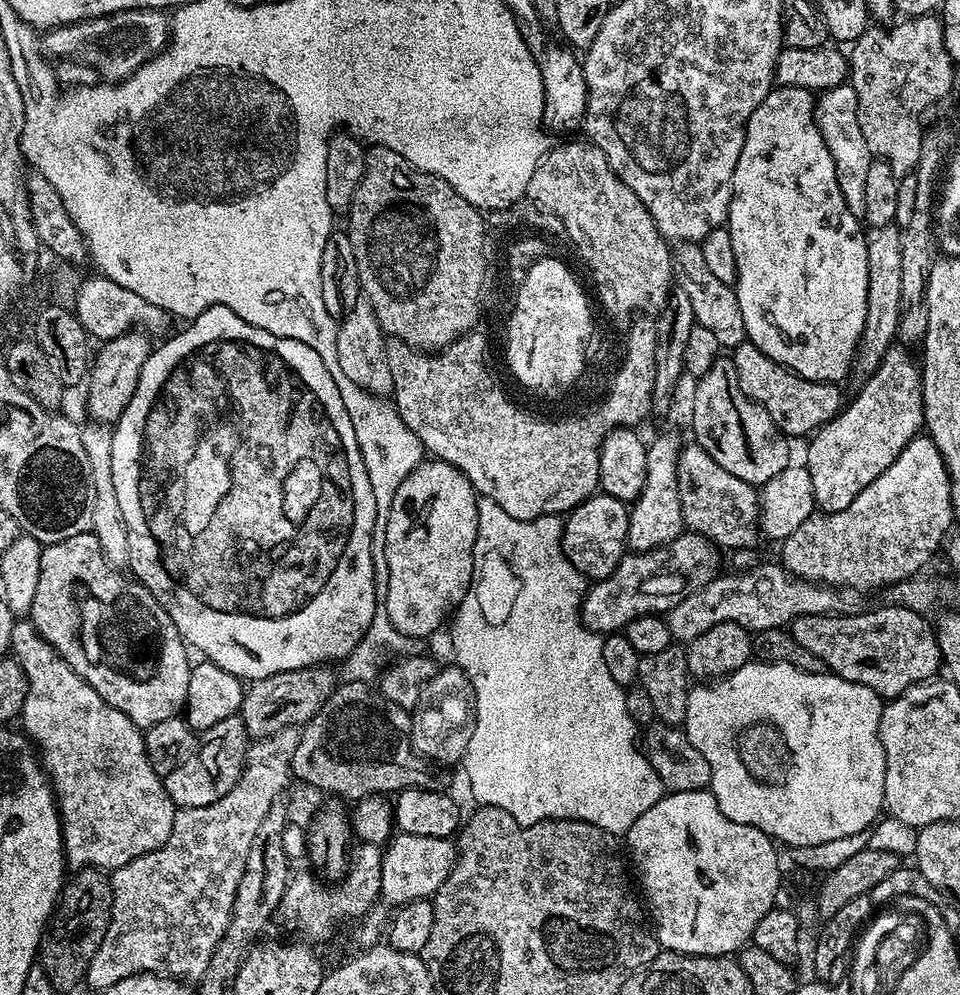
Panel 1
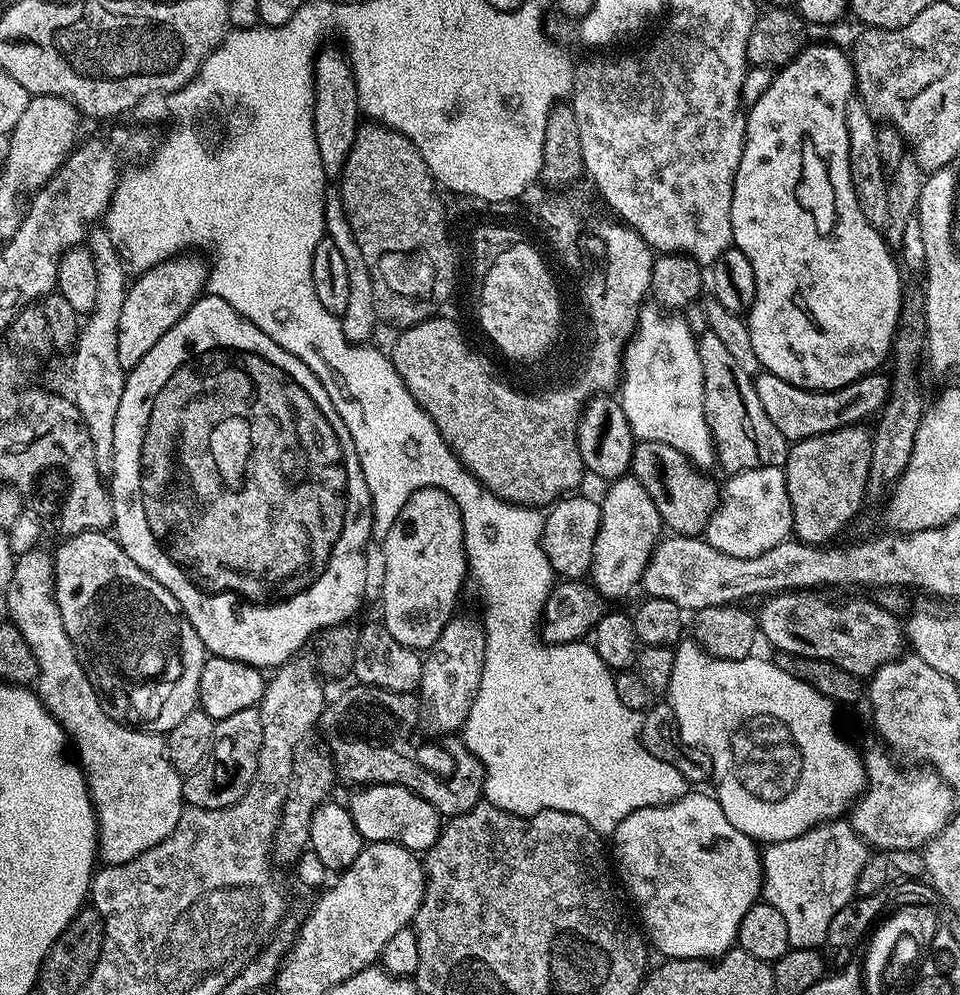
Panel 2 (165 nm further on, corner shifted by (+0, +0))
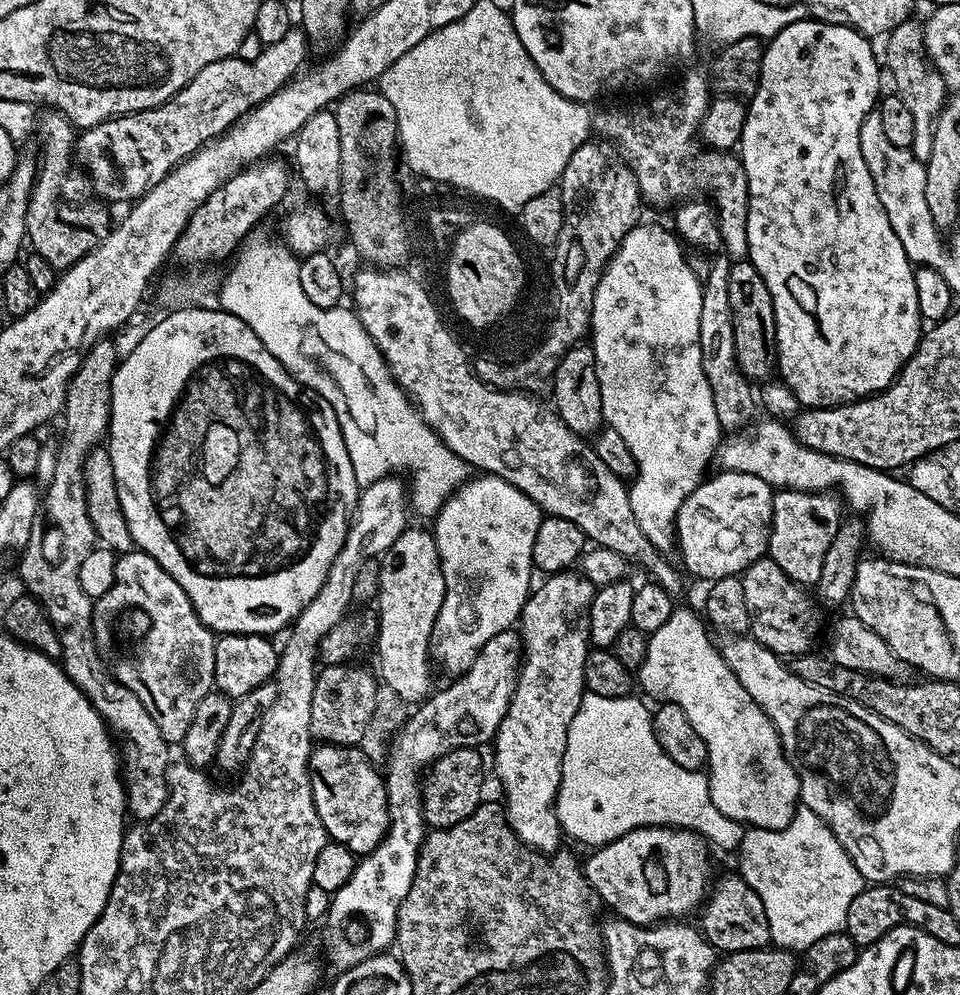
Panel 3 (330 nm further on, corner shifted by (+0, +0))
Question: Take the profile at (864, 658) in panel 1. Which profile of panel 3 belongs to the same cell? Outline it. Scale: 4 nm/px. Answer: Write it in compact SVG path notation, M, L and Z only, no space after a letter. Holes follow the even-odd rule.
M771 558L755 560L740 576L740 581L742 594L746 594L746 610L750 614L750 635L755 640L762 642L762 646L781 658L803 656L817 647L815 644L820 636L820 612L816 609L818 604L813 593L805 585L789 580L787 574Z

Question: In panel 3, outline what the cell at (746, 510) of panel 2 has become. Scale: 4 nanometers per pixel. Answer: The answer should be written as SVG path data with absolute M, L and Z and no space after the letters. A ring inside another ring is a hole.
M717 471L717 476L705 479L682 502L674 521L674 544L680 548L684 564L704 582L721 580L727 576L740 576L755 560L761 559L768 550L768 529L772 526L772 498L774 489L754 474Z

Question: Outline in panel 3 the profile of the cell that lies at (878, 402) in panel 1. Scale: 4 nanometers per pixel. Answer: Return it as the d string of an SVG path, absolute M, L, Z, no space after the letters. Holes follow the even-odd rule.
M780 490L772 498L772 526L768 529L767 555L796 584L814 586L822 570L823 556L842 523L842 500L836 494Z

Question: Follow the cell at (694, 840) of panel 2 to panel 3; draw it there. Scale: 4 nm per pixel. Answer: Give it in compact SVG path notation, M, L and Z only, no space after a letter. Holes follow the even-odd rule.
M640 827L597 847L591 853L593 856L588 861L583 861L582 867L585 878L600 895L601 905L605 909L613 908L616 911L613 913L619 919L629 920L631 924L651 926L687 917L684 916L687 912L695 913L705 903L710 892L710 881L713 879L712 860L708 857L708 850L710 851L709 842L699 833L688 831L687 828Z

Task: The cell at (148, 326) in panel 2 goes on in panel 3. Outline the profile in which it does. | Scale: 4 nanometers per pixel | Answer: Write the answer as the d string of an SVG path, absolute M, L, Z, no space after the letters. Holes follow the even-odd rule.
M265 159L232 175L196 209L178 238L175 259L184 264L204 264L207 260L231 257L241 247L240 240L281 202L288 190L290 178L287 168L272 159Z

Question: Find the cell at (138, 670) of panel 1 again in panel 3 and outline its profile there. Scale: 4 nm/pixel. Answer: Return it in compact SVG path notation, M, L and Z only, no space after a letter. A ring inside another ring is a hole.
M133 550L117 555L116 581L106 594L94 600L92 606L92 637L96 639L97 649L112 652L110 664L116 679L138 694L138 702L146 706L165 742L170 746L183 745L186 730L190 730L190 722L194 719L194 710L198 710L198 702L202 702L202 698L214 688L217 641L212 629L198 618L190 598L186 598L186 590L182 590L182 586L178 586L178 582L174 582L174 578L150 558L150 554Z

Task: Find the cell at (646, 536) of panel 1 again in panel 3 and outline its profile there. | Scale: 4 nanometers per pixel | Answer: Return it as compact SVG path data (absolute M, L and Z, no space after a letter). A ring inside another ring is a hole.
M572 570L553 572L545 580L548 581L541 588L536 586L531 589L528 601L520 611L518 631L522 641L522 667L510 706L496 731L494 747L496 776L504 787L505 796L502 800L506 805L509 826L526 847L552 854L561 847L562 831L556 816L556 793L563 774L568 731L579 710L580 700L586 693L584 667L590 651L588 607L592 605L597 587L584 575Z

